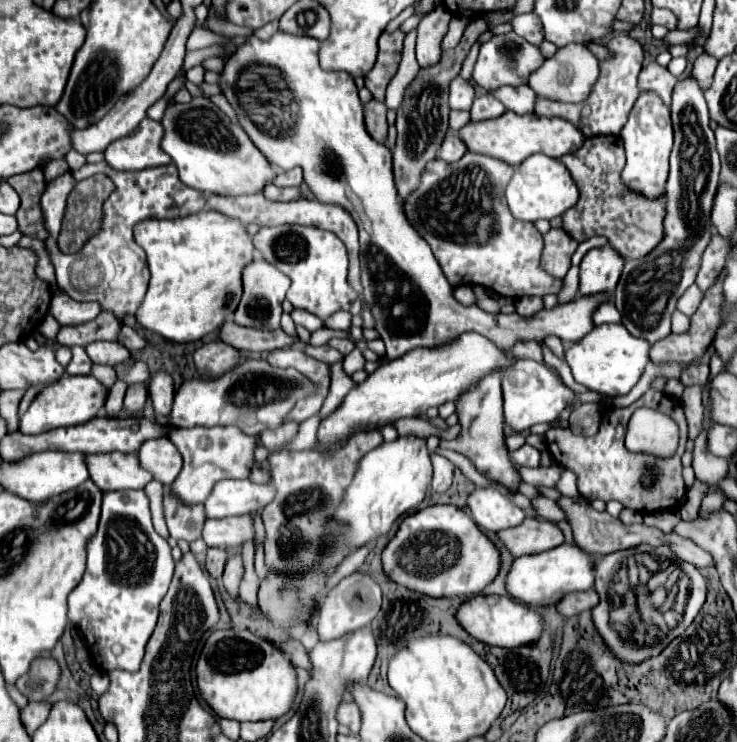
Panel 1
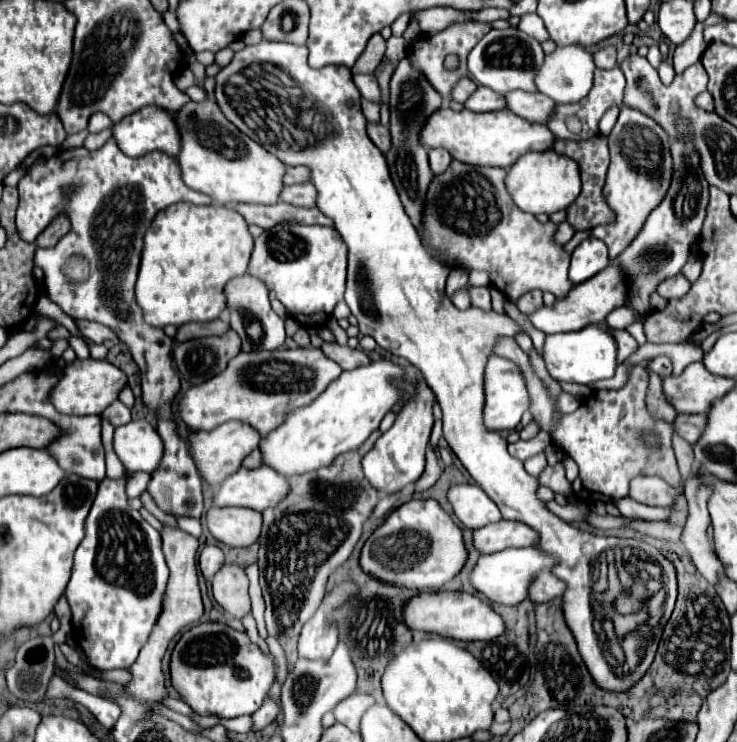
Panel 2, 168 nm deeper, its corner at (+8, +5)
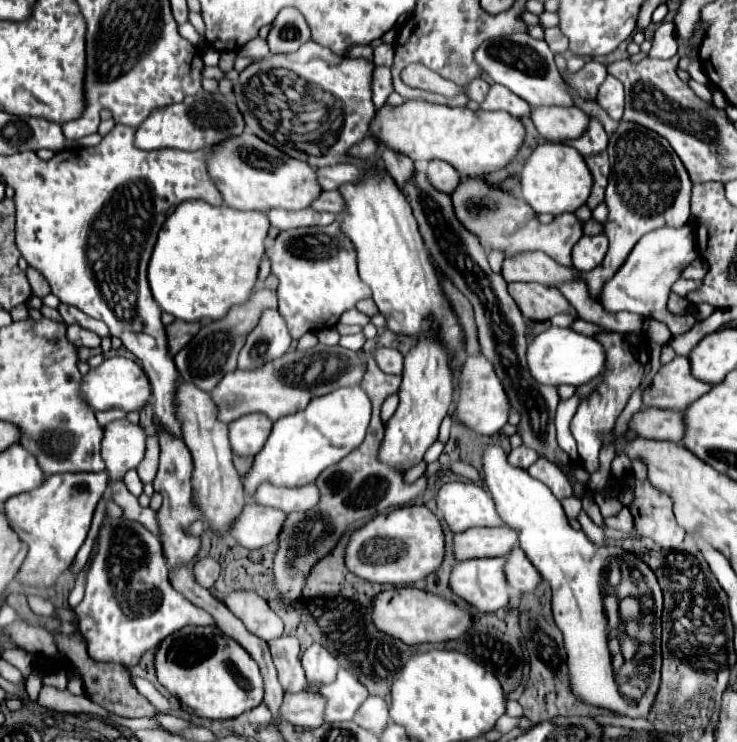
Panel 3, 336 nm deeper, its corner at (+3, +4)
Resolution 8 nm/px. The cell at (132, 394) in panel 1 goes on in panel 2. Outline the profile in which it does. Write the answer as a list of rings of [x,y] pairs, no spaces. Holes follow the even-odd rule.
[[[114,401],[114,403],[110,403],[108,409],[102,413],[102,419],[108,419],[114,427],[126,425],[128,421],[132,421],[130,407],[126,407],[122,401]]]

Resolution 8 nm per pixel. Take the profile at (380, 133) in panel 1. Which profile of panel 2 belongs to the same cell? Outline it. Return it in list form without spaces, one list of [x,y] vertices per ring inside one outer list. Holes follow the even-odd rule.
[[[368,121],[368,135],[370,135],[372,143],[378,149],[382,149],[384,153],[388,151],[388,147],[390,147],[390,131],[386,127],[382,127],[380,123],[370,123]]]

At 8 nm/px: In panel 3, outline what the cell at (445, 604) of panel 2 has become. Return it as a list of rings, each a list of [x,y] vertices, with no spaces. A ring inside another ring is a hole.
[[[405,586],[405,588],[387,588],[373,596],[373,626],[379,632],[405,642],[405,644],[423,644],[423,642],[447,642],[471,626],[471,614],[457,608],[453,602],[447,602],[439,596],[433,596],[425,590]]]

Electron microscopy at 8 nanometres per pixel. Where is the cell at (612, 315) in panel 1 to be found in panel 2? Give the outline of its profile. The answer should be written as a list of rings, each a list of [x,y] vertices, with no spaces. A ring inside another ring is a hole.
[[[618,307],[606,315],[606,325],[610,329],[626,329],[630,325],[630,319],[634,319],[634,315],[630,315],[626,307]]]

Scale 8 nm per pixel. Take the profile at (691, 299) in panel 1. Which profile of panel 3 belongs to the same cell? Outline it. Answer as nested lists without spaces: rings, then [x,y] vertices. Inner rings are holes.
[[[697,258],[695,262],[689,264],[687,270],[683,270],[683,278],[691,278],[691,280],[703,280],[703,276],[707,274],[707,262],[703,258]]]

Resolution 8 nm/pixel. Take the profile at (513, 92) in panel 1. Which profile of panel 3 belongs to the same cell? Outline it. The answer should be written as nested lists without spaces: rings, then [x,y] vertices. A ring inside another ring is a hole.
[[[551,106],[551,108],[533,108],[531,118],[539,134],[551,142],[567,142],[583,136],[589,128],[589,114],[581,108],[571,106]]]

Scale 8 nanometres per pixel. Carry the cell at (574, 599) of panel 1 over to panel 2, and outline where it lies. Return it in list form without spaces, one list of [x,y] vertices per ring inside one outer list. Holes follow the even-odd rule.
[[[542,571],[540,579],[534,579],[534,587],[530,587],[530,599],[540,605],[540,603],[548,603],[554,597],[562,597],[566,591],[566,583],[562,579],[558,579],[554,573],[550,571]]]

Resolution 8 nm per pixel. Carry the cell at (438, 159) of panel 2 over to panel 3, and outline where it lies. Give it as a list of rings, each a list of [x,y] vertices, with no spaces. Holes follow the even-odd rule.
[[[433,160],[427,164],[427,180],[431,182],[431,186],[439,192],[445,192],[445,194],[451,194],[457,186],[459,186],[459,174],[453,166],[447,166],[445,162],[441,160]]]

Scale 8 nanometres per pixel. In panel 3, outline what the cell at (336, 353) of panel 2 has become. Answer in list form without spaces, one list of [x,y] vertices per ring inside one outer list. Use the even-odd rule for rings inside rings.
[[[381,348],[381,350],[375,350],[373,352],[379,368],[387,374],[401,374],[403,370],[403,356],[399,350],[395,348]]]

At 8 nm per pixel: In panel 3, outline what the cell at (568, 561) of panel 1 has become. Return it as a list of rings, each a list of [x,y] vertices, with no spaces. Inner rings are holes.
[[[477,558],[457,562],[449,576],[449,588],[455,596],[481,612],[495,612],[507,606],[503,578],[505,558]]]

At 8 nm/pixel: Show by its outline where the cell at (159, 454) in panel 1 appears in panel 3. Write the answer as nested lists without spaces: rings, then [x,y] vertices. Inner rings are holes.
[[[127,418],[113,420],[103,426],[101,456],[109,472],[109,482],[121,480],[127,470],[139,466],[145,456],[145,432]]]

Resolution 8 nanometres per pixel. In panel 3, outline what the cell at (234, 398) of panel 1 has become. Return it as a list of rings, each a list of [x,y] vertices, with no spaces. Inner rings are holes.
[[[317,344],[307,352],[287,352],[283,358],[273,360],[271,364],[265,364],[255,372],[229,372],[211,392],[211,398],[219,408],[219,418],[227,424],[249,412],[265,412],[275,422],[281,416],[307,408],[307,404],[317,396],[359,384],[363,376],[365,362],[361,360],[359,352],[341,346]]]

